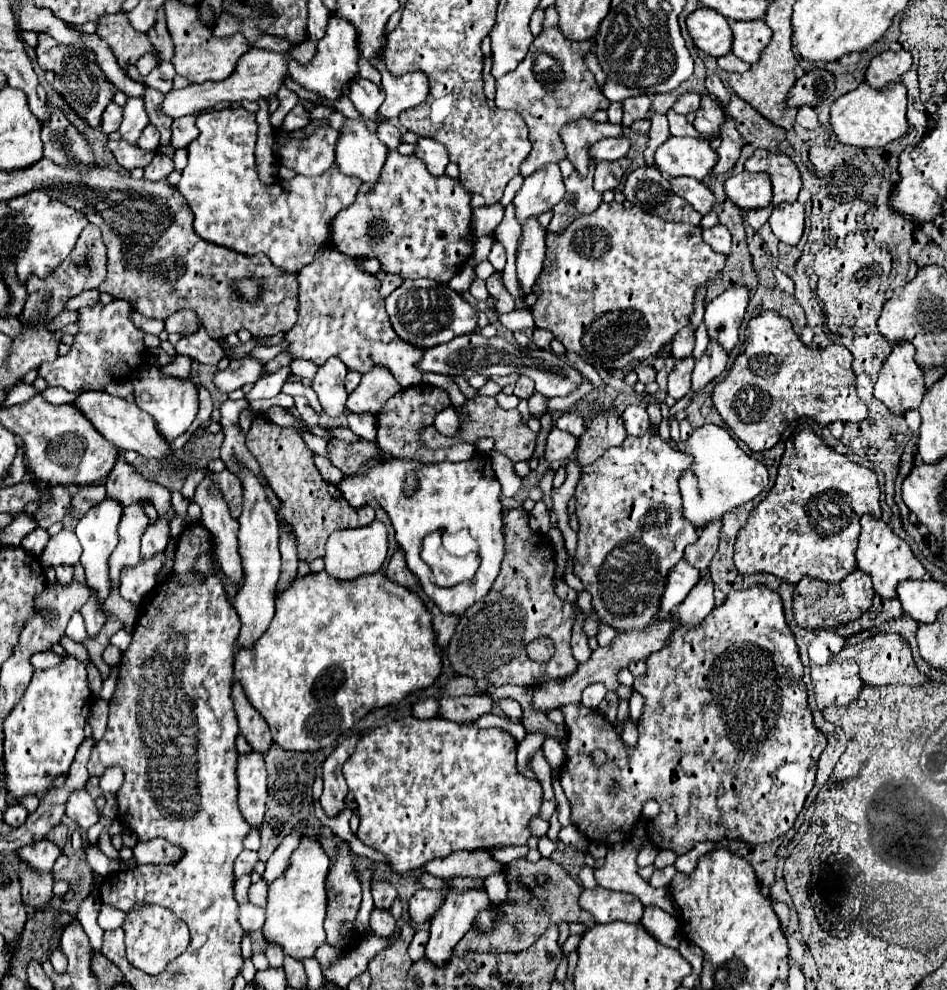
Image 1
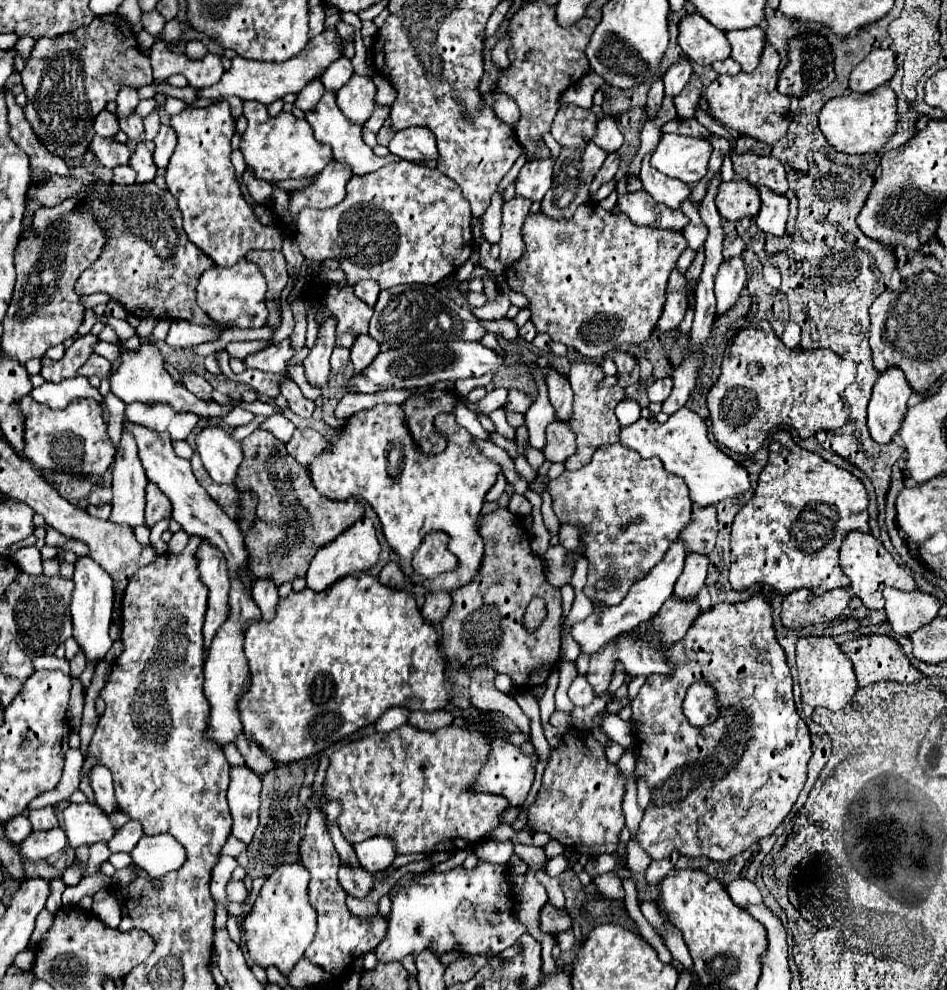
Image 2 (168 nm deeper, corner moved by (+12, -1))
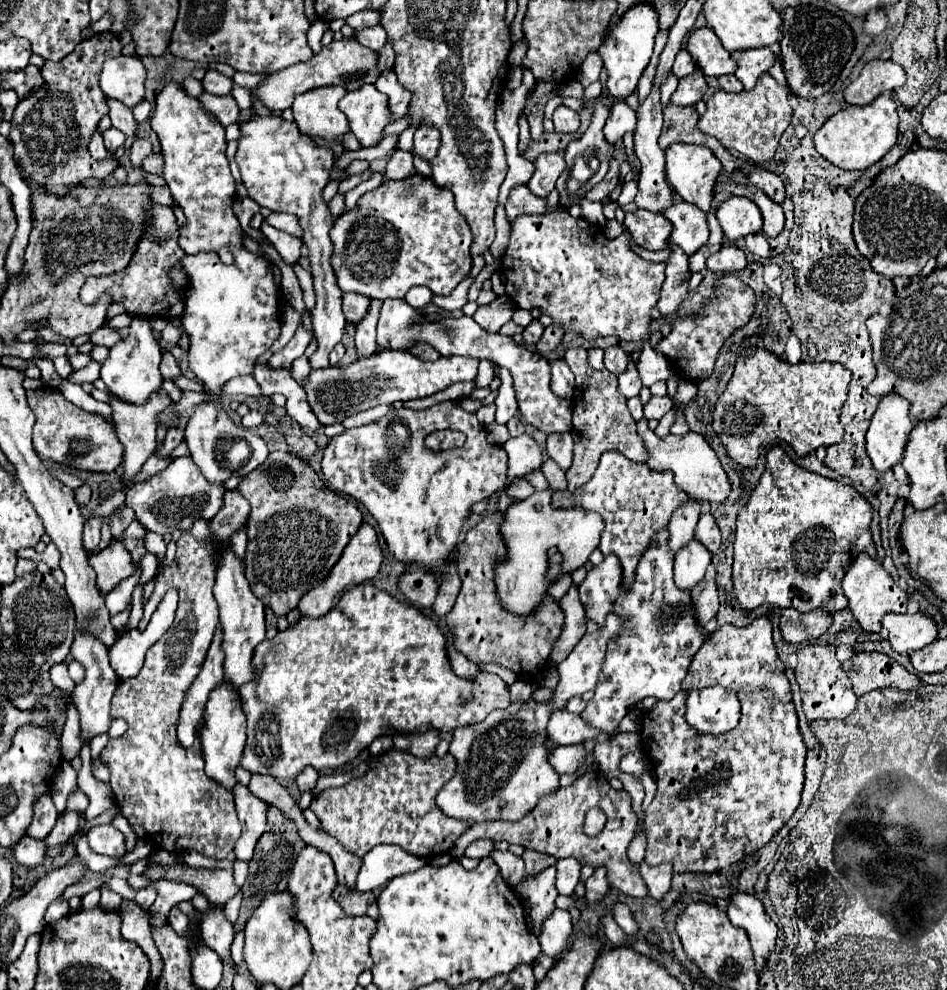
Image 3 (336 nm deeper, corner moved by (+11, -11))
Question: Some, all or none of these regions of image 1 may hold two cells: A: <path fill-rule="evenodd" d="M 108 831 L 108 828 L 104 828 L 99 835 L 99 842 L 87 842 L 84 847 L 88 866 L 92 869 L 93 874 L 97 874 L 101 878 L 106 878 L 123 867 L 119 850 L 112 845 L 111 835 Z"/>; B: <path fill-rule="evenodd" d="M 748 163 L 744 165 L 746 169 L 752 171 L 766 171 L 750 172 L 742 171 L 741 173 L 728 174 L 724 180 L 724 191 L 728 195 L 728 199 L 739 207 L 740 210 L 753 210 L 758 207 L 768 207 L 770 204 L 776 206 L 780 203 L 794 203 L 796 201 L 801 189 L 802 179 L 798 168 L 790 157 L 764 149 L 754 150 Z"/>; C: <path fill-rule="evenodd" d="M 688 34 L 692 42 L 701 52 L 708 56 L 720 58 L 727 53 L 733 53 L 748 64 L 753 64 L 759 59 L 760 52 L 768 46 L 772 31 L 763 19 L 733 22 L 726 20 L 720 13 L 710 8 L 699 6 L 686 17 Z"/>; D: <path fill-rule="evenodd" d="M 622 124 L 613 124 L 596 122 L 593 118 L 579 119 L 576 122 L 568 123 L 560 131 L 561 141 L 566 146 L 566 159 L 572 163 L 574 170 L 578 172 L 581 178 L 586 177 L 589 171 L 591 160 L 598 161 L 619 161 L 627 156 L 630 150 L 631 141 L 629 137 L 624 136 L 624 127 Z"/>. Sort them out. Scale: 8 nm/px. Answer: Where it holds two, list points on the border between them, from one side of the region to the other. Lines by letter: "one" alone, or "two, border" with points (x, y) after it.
A: two, border (99, 842), (99, 848), (109, 858), (119, 861)
B: two, border (764, 173), (770, 179), (771, 203)
C: two, border (730, 21), (728, 25), (732, 36), (731, 52)
D: two, border (623, 135), (600, 138), (594, 142), (588, 148), (588, 154), (591, 159)

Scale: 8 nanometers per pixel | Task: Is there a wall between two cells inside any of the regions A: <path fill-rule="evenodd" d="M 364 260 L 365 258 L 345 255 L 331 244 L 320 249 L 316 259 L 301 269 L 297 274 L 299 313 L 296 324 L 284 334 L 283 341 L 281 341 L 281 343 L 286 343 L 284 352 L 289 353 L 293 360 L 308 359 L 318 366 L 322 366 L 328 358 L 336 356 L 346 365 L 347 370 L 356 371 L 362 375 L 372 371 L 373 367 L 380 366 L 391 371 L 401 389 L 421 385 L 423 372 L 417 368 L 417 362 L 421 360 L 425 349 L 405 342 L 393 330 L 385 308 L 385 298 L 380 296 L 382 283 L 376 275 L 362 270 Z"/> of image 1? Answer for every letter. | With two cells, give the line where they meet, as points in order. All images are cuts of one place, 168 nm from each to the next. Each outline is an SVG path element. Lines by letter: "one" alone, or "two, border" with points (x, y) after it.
A: one

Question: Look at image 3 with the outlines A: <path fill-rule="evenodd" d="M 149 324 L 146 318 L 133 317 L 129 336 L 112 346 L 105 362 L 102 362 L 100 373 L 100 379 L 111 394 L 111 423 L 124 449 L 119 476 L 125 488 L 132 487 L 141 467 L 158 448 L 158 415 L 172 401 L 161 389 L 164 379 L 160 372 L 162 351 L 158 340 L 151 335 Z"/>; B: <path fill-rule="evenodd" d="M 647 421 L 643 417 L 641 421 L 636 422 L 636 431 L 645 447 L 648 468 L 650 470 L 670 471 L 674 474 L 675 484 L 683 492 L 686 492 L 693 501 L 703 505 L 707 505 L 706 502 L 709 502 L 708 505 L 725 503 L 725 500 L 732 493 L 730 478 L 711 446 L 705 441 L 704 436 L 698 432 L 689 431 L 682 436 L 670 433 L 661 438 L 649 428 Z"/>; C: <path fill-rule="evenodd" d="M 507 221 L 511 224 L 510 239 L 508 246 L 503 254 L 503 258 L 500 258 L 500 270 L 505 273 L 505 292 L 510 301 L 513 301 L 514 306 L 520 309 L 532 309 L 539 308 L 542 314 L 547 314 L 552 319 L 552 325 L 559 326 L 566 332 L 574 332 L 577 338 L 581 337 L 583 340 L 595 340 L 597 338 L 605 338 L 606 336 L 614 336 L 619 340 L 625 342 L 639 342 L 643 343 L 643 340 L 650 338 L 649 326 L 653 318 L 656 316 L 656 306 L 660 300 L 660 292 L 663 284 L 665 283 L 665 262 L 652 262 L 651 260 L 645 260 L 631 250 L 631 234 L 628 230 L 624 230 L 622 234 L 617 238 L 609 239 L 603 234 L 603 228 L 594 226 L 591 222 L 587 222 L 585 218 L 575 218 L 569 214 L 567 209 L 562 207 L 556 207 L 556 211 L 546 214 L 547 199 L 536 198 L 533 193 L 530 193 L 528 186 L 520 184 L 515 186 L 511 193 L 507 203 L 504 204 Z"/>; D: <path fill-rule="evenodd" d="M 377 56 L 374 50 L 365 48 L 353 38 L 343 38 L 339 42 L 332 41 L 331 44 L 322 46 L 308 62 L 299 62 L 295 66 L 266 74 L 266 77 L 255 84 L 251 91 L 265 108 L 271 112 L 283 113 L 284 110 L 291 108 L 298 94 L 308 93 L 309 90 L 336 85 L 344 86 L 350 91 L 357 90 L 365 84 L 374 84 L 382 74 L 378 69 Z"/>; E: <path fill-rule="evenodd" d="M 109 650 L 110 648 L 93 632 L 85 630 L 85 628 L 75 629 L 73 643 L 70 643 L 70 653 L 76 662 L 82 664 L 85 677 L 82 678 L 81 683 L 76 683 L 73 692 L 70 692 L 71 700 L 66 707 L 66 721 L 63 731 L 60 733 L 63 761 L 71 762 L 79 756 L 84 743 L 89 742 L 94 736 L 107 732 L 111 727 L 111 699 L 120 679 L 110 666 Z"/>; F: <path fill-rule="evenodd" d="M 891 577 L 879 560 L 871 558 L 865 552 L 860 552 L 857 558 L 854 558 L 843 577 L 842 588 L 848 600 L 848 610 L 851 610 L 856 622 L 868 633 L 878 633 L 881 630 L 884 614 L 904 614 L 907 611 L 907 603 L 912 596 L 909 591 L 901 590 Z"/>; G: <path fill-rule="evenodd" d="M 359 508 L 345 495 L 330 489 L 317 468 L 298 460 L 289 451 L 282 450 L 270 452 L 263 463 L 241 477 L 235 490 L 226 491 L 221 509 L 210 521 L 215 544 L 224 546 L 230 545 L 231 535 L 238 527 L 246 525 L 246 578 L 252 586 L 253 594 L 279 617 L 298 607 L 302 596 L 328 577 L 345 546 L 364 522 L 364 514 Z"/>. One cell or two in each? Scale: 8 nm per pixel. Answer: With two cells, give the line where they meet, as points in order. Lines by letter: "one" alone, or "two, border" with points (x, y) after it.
A: two, border (161, 390), (154, 392), (147, 401), (140, 405), (130, 404), (119, 397), (111, 395)
B: one
C: two, border (545, 213), (522, 213), (510, 223)
D: one
E: two, border (71, 698), (79, 717), (79, 735), (83, 743)
F: one
G: two, border (235, 489), (248, 501), (250, 506), (246, 524)

